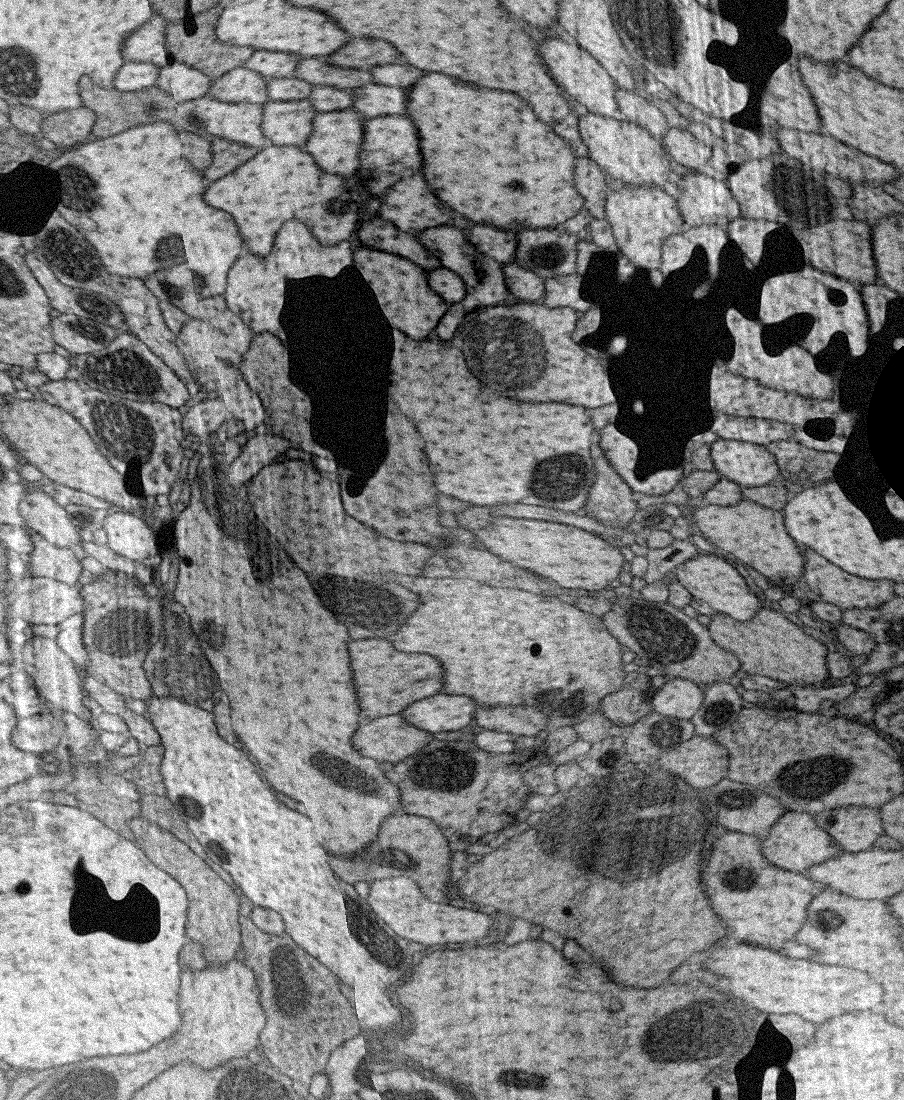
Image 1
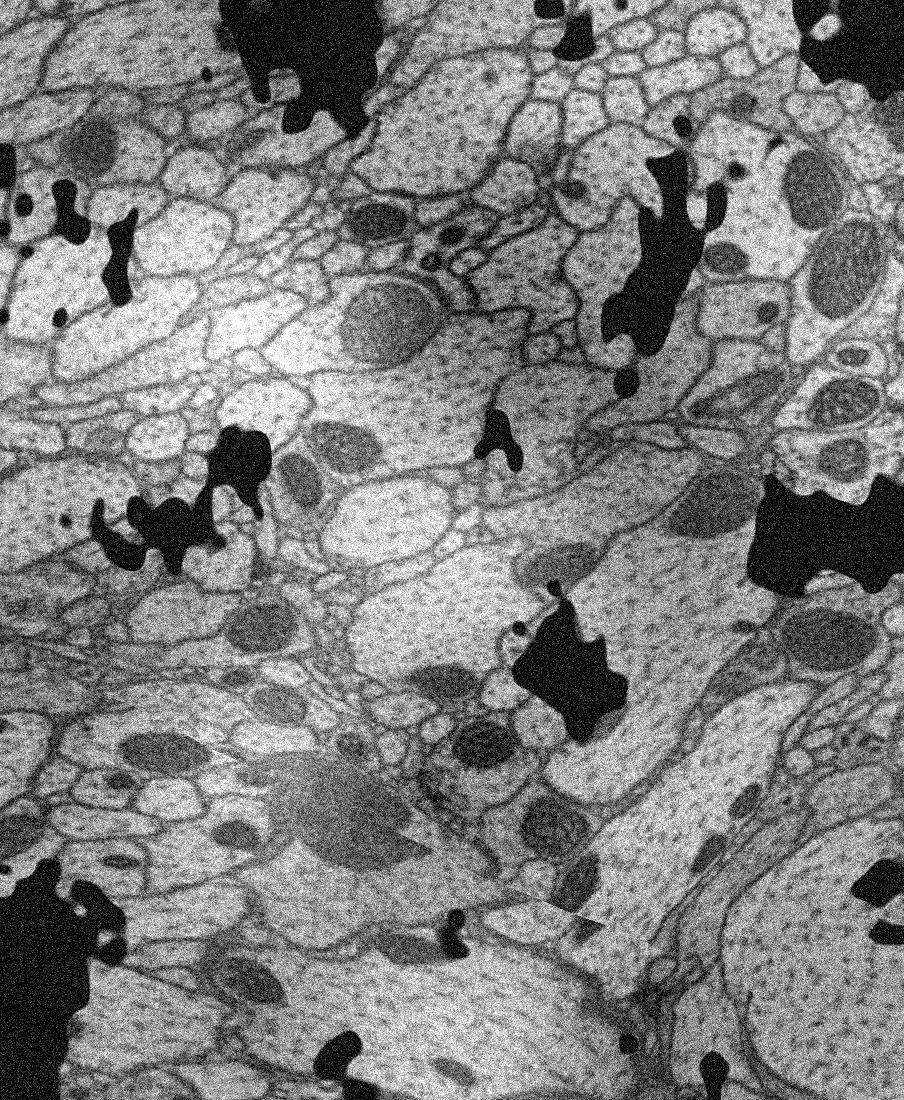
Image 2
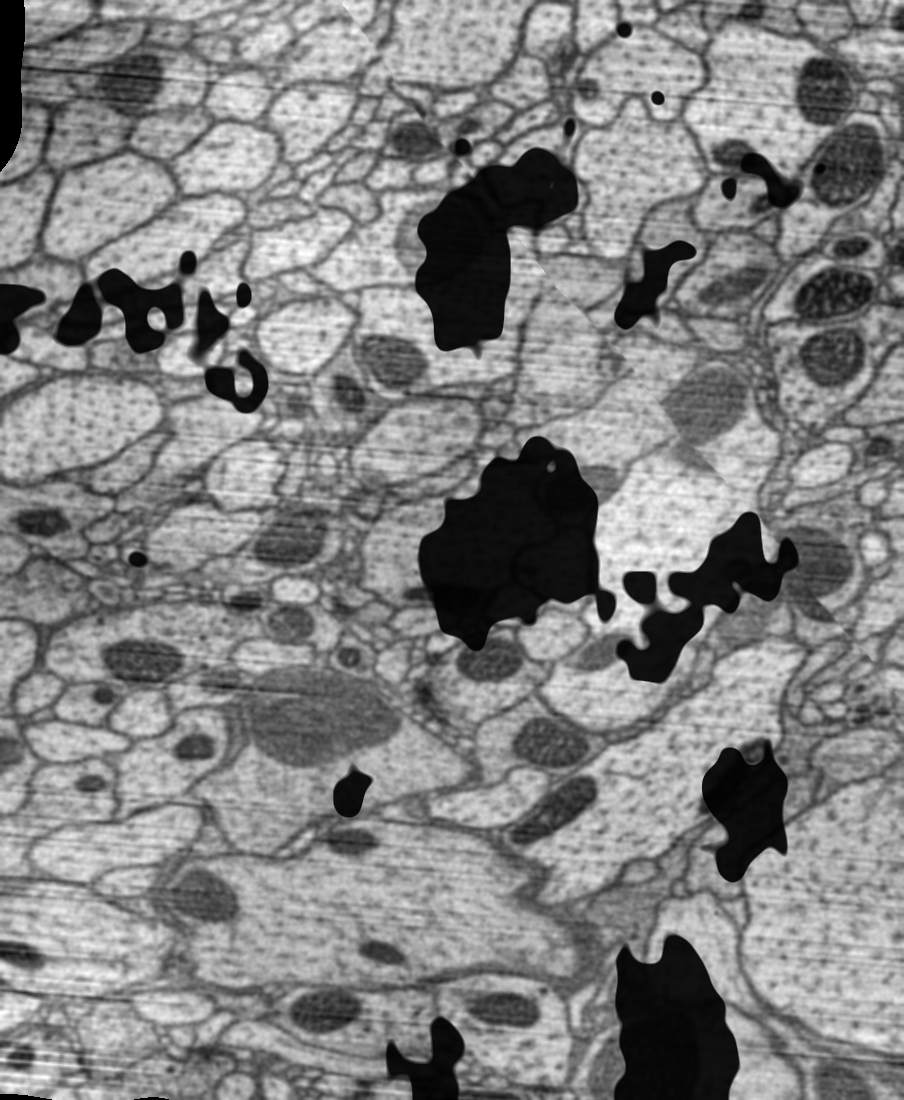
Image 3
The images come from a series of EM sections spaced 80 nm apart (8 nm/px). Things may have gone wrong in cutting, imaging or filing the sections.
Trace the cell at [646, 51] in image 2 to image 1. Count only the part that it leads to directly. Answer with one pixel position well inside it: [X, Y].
[236, 84]

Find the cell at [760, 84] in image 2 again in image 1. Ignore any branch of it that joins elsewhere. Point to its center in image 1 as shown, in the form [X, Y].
[116, 111]

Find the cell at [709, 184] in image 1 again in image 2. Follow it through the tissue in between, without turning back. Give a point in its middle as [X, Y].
[195, 172]

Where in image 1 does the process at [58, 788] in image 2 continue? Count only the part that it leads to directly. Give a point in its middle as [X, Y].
[901, 817]

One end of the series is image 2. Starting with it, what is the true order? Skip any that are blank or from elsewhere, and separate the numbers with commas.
2, 3, 1

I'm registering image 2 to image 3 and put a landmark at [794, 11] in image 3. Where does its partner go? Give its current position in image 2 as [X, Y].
[782, 107]

